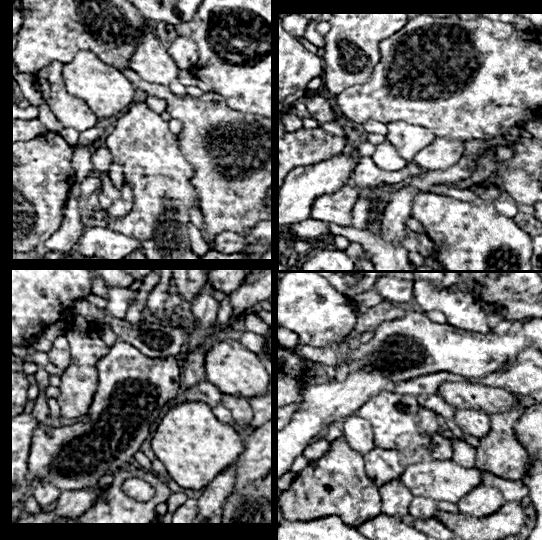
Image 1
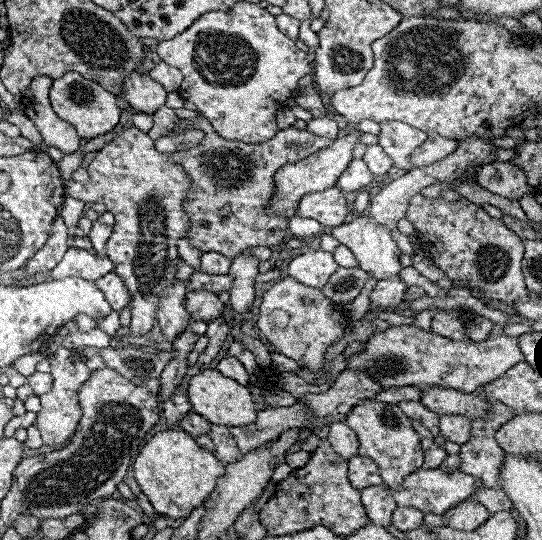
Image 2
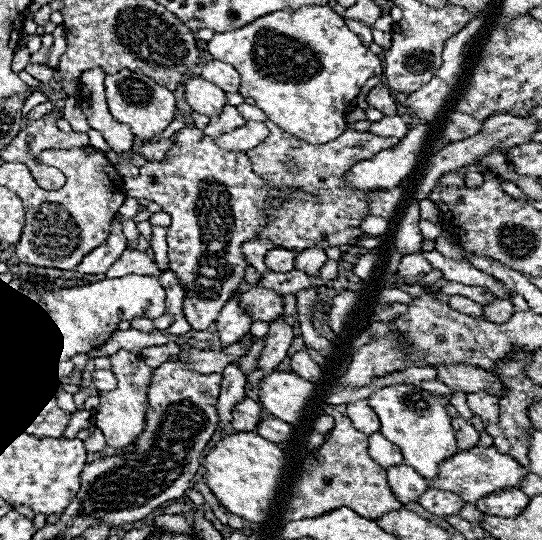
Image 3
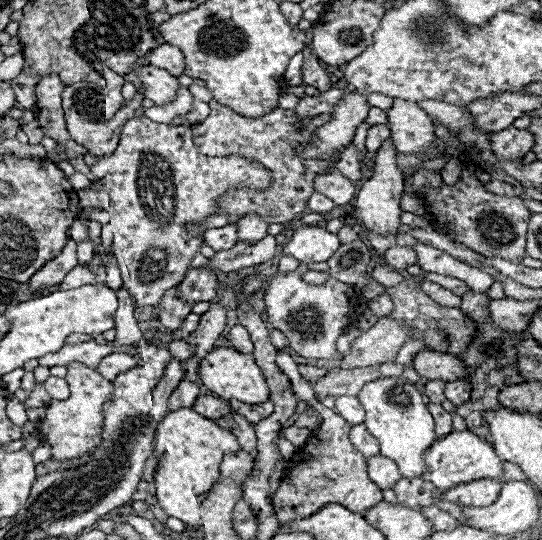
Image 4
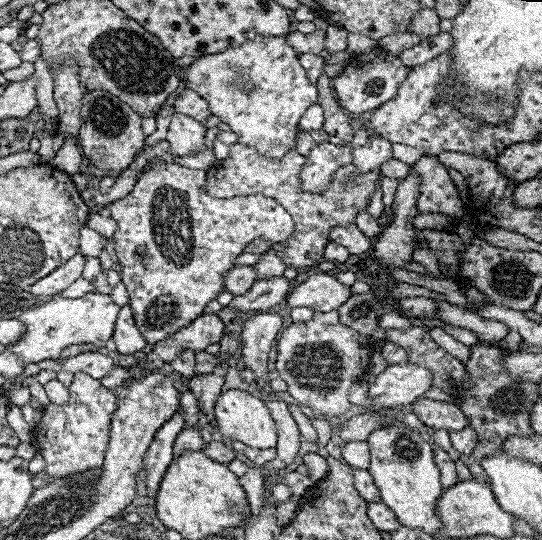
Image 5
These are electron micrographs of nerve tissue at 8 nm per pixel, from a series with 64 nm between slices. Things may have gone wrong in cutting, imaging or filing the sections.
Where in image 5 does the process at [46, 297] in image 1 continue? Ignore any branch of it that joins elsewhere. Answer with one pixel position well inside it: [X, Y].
[62, 322]

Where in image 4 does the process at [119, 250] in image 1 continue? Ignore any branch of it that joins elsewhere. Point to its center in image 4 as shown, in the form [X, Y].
[83, 275]

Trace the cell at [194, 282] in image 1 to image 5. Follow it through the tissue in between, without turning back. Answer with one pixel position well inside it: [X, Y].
[185, 364]

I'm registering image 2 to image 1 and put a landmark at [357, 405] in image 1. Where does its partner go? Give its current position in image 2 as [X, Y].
[342, 415]

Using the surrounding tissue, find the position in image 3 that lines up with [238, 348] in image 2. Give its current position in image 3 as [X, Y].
[309, 348]

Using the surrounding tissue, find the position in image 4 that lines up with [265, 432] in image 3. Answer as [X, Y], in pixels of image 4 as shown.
[197, 407]

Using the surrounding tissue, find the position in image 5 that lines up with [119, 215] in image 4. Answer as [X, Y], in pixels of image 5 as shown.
[133, 254]

